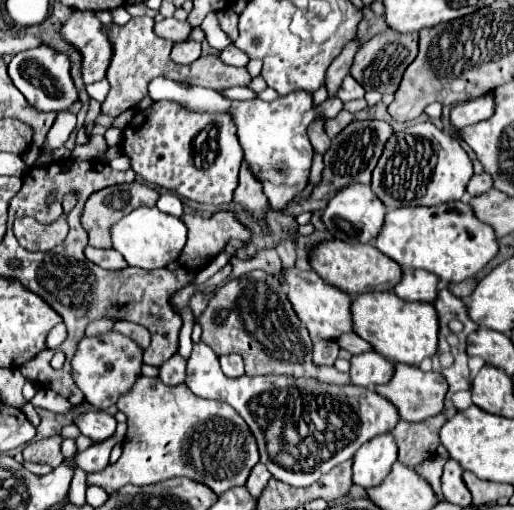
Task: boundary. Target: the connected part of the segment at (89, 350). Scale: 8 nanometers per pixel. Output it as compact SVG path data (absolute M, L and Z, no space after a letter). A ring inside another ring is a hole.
M113 330L99 336L83 336L71 360L75 386L83 392L85 400L97 410L111 408L119 400L119 396L127 394L141 376L141 366L143 366L143 348L133 338Z

